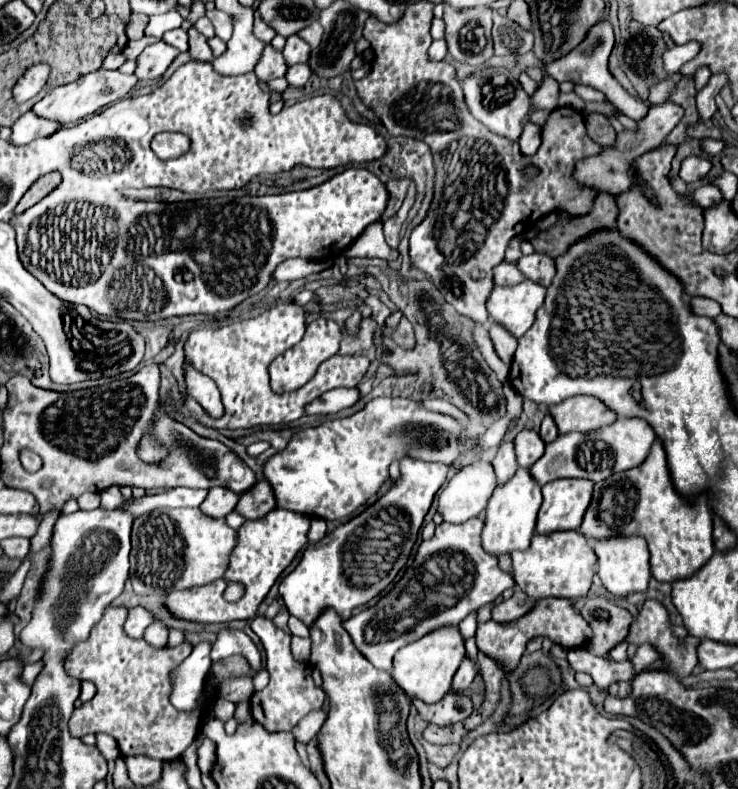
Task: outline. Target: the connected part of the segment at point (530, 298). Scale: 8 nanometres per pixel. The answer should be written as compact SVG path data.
M524 280L516 286L496 286L486 306L494 322L500 322L510 334L520 338L534 324L536 310L542 308L544 296L544 286Z

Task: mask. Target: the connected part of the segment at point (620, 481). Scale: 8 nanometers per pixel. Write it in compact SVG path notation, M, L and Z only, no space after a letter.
M656 440L646 460L622 474L614 474L594 486L594 498L586 510L580 532L586 538L600 540L610 536L644 536L652 554L652 576L660 582L674 582L698 572L714 554L712 512L708 498L688 500L672 484L666 452Z

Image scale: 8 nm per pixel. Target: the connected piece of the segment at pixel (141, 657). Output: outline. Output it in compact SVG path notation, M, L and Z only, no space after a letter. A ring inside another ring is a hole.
M108 606L104 616L98 620L98 624L90 630L88 640L78 642L64 660L64 670L78 678L78 680L90 680L96 684L96 696L90 702L84 702L82 708L74 710L70 718L70 734L76 738L82 738L86 734L108 734L112 736L122 756L148 756L154 760L170 762L182 758L186 748L196 740L198 736L198 724L202 722L202 712L180 712L170 704L170 690L172 690L172 670L176 670L192 652L192 646L188 642L182 642L176 648L150 648L144 640L130 640L122 632L122 624L126 622L128 610L126 608L114 608Z

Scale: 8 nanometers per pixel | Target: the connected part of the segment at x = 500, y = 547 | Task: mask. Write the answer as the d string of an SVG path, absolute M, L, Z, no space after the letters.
M518 468L516 474L506 482L496 486L488 500L486 522L482 532L482 546L490 554L510 554L512 550L526 550L536 528L536 514L542 504L540 486L534 482L532 474L526 468Z

